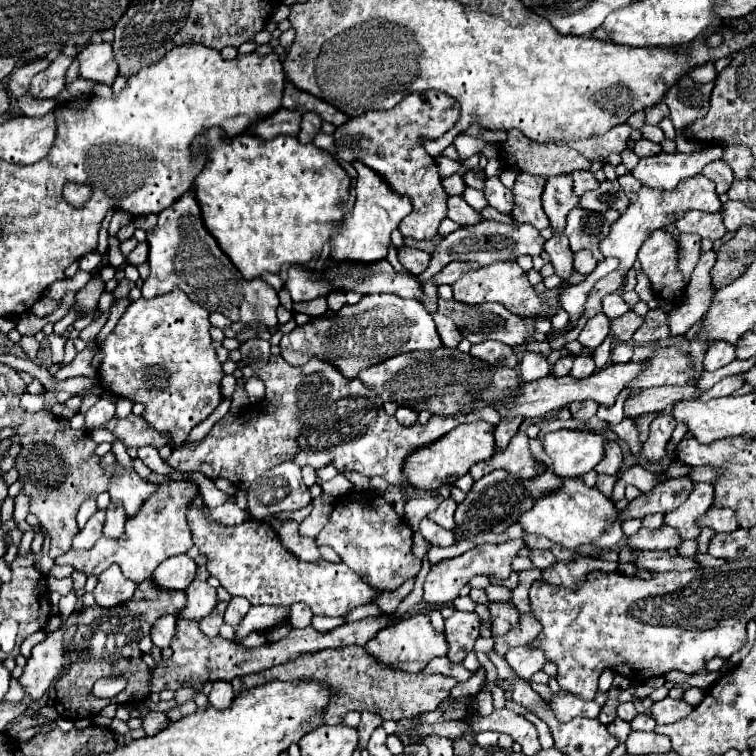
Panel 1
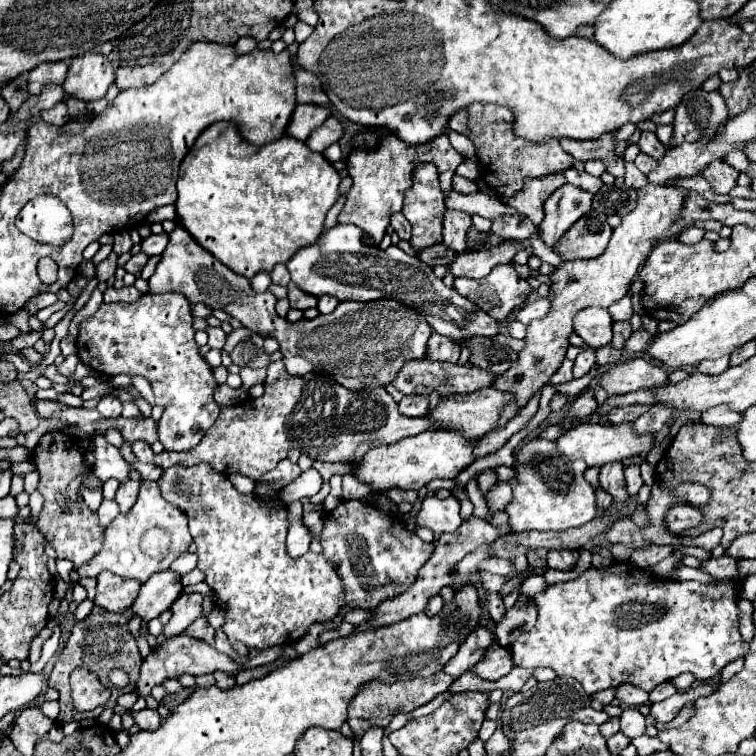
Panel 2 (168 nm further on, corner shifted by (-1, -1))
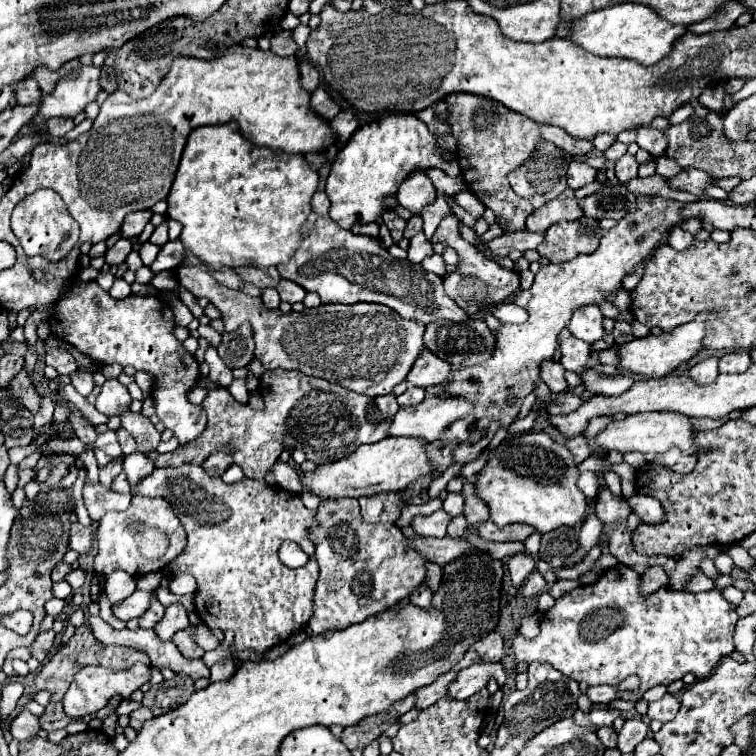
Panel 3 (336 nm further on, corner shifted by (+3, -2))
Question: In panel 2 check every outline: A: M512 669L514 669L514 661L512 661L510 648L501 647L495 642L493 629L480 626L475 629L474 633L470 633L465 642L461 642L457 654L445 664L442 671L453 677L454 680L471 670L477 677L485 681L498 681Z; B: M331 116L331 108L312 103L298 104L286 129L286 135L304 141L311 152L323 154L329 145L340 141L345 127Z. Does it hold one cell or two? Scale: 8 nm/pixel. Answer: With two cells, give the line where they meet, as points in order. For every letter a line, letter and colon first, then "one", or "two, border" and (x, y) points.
A: two, border (494, 642), (487, 648), (483, 657), (471, 670)
B: two, border (330, 116), (316, 128), (305, 141)

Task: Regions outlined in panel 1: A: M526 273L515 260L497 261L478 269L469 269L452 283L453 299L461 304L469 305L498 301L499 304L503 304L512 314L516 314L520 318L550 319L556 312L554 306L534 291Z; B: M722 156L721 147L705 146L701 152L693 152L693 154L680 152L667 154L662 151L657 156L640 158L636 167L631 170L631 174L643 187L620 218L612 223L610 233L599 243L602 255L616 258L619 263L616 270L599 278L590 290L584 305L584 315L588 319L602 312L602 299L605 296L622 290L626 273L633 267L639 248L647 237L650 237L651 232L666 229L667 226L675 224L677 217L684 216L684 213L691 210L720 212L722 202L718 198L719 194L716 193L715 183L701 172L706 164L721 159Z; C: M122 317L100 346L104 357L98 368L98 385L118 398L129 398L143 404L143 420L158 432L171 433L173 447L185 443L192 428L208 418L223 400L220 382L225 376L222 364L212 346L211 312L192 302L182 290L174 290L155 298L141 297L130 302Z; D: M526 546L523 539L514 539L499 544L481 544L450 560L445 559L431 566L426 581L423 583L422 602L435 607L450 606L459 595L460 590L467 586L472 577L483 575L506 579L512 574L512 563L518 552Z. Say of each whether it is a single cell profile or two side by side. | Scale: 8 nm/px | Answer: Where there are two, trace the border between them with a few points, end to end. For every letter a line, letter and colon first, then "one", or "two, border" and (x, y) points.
A: one
B: two, border (701, 173), (681, 179), (671, 189), (643, 187)
C: one
D: one

